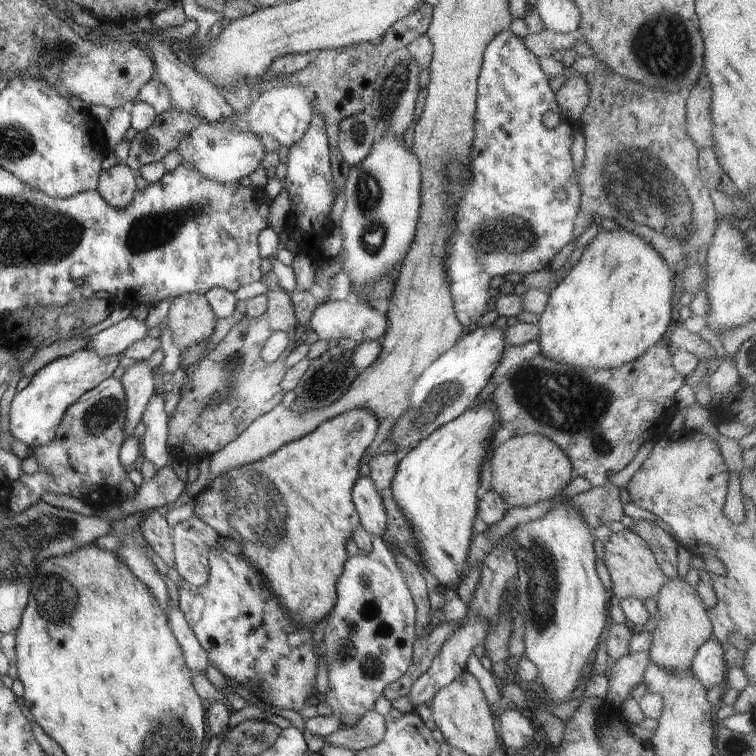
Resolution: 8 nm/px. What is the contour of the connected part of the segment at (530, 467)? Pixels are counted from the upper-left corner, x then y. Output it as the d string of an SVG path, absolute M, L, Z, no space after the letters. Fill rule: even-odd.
M542 434L512 436L499 442L493 450L490 458L491 490L494 490L509 508L532 506L561 494L570 483L572 470L571 460L550 438Z

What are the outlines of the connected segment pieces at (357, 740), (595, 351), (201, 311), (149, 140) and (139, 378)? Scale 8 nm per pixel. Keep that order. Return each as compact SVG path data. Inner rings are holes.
M372 712L372 716L366 716L364 720L358 720L360 726L341 726L332 734L324 737L328 746L344 746L348 750L359 751L380 744L380 740L386 734L385 718L378 712Z
M626 228L598 232L584 248L576 264L550 293L548 304L540 315L540 350L542 356L570 364L574 368L620 368L636 360L654 344L662 341L671 322L675 274L655 248Z
M184 293L174 297L166 318L172 330L172 342L180 352L204 342L216 326L215 312L202 293Z
M174 108L156 115L152 126L144 132L137 132L132 139L125 164L138 174L142 166L161 161L176 149L182 137L190 134L200 122L206 122L206 118L200 118L194 112L179 112Z
M148 359L136 361L132 366L126 366L120 382L126 391L126 422L124 434L126 438L133 436L134 428L141 422L144 409L154 393L158 392L154 386L154 368L149 365Z

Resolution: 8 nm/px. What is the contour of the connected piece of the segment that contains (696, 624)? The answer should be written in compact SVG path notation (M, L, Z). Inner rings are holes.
M680 576L667 579L668 582L660 588L655 597L659 619L652 632L653 641L648 656L660 668L684 672L691 668L698 648L711 638L713 626L696 589Z

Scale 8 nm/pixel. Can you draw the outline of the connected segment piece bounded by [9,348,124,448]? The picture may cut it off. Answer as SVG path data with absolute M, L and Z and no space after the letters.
M90 348L78 349L68 356L52 360L32 376L24 389L14 395L9 411L9 431L12 436L30 448L50 444L66 409L82 394L112 377L114 370L123 363L119 355L100 357Z

